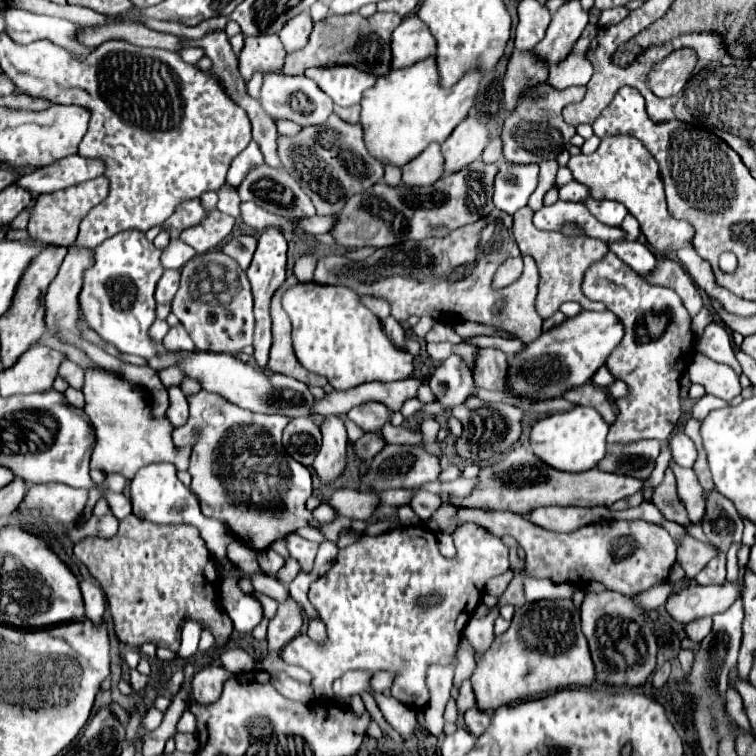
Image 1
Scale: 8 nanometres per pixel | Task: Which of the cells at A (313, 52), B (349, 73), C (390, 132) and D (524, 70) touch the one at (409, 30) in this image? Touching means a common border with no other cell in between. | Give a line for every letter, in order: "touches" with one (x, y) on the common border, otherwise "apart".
A: touches (390, 43)
B: apart
C: touches (413, 64)
D: apart

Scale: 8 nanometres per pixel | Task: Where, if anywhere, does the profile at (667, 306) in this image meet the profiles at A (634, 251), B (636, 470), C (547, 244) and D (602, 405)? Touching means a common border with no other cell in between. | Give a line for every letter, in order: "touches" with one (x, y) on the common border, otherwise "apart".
A: touches (626, 263)
B: touches (635, 441)
C: touches (582, 280)
D: touches (615, 412)

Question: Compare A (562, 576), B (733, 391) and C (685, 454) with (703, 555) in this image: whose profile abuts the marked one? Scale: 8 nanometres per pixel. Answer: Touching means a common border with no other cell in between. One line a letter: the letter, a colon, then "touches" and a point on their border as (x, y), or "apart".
A: touches (676, 553)
B: apart
C: apart

